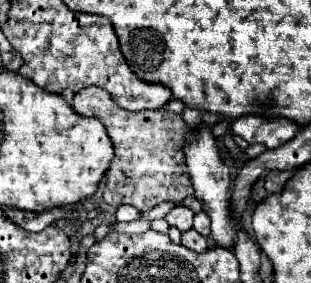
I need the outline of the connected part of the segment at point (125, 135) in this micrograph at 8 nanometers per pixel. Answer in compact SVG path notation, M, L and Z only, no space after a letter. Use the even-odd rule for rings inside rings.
M99 86L83 88L73 98L73 108L83 116L93 116L103 122L113 142L115 156L109 170L105 172L103 198L111 206L131 204L137 210L151 210L161 202L181 204L193 194L191 180L183 166L183 134L191 130L183 118L169 110L143 110L129 112L117 106L111 94ZM139 172L143 176L139 178Z

